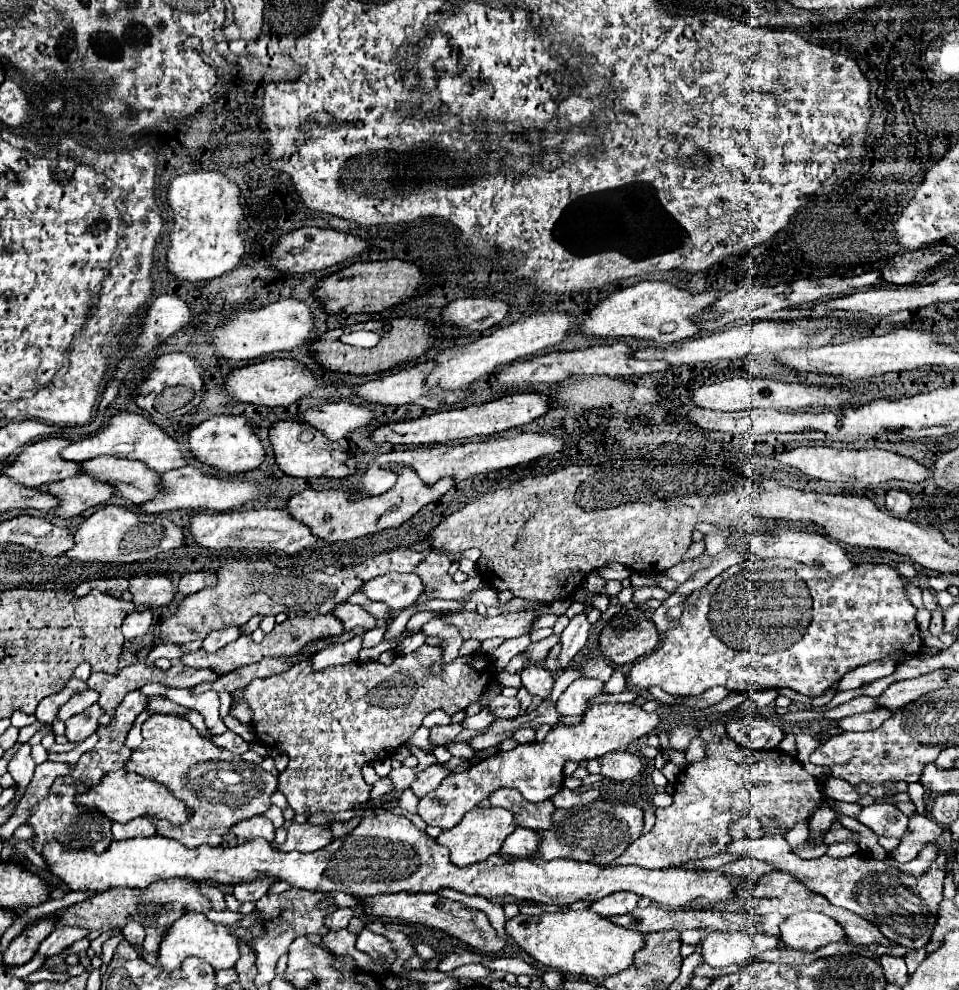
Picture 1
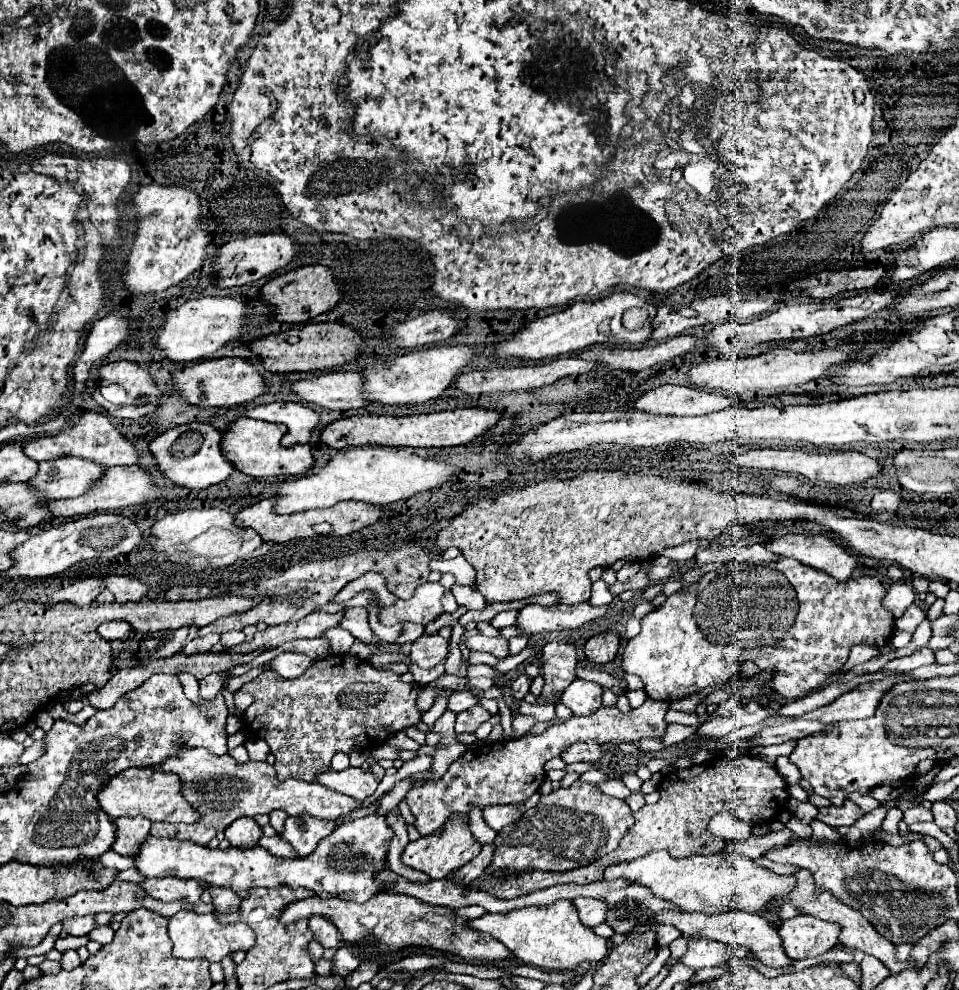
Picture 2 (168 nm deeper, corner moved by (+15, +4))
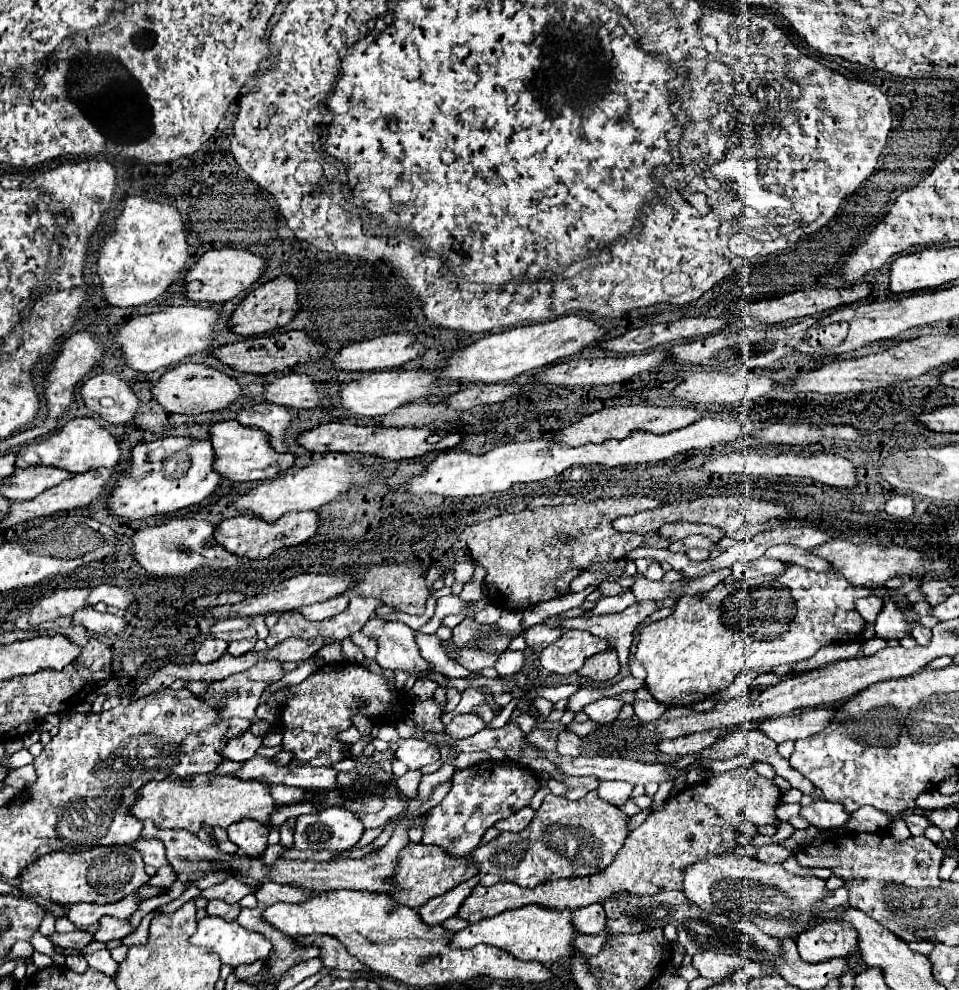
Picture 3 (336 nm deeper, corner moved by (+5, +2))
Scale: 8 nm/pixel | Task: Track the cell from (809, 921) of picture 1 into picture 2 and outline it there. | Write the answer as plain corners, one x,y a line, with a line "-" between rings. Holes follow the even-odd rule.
798,914
790,920
784,920
778,928
778,934
782,938
782,948
788,958
804,960
816,958
836,946
840,926
814,916

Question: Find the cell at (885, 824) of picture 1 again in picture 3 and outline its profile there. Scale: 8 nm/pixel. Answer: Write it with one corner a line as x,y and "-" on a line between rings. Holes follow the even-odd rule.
818,800
818,802
812,802
810,806
800,808
800,816
806,818
806,822
810,826
826,828
826,830
840,828
850,818
850,814
844,812
842,804
834,804
828,800

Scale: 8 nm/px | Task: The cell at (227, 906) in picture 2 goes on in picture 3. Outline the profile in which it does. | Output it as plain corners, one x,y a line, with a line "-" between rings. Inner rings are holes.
210,900
206,906
206,912
208,912
208,916
220,916
226,922
232,922
232,920
236,920
240,908
242,908
240,904
228,904
224,900

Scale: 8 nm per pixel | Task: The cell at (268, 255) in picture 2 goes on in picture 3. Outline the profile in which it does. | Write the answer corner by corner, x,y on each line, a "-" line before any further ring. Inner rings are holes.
220,248
220,250
210,250
202,254
184,274
186,290
184,296
194,300
194,302
208,302
208,304
222,304
232,300
236,294
244,292
252,284
258,282
260,274
266,270
266,262
260,256
250,254
248,250
236,250
236,248
-
196,282
200,286
196,286

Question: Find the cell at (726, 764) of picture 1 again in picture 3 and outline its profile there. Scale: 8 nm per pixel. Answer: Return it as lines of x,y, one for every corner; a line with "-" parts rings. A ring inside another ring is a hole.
738,766
736,770
716,774
712,780
690,786
680,794
668,798
664,810
648,814
644,824
630,832
624,848
620,848
618,856
606,870
586,878
542,882
532,890
520,888
512,882
498,882
488,888
478,884
462,902
456,916
472,924
480,918
490,918
528,904
538,904
552,910
576,910
594,902
602,902
612,892
620,890
628,890
634,894
682,890
682,872
688,864
696,864
698,860
702,860
702,856
720,854
720,822
740,824
744,820
752,820
756,826
778,826
780,820
774,814
778,802
780,790
772,780
760,776
754,766

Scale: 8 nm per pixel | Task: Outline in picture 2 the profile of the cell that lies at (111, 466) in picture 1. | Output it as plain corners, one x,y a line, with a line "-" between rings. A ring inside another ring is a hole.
58,458
40,462
38,474
30,480
40,494
52,500
76,498
86,494
92,482
104,478
104,466
82,458

